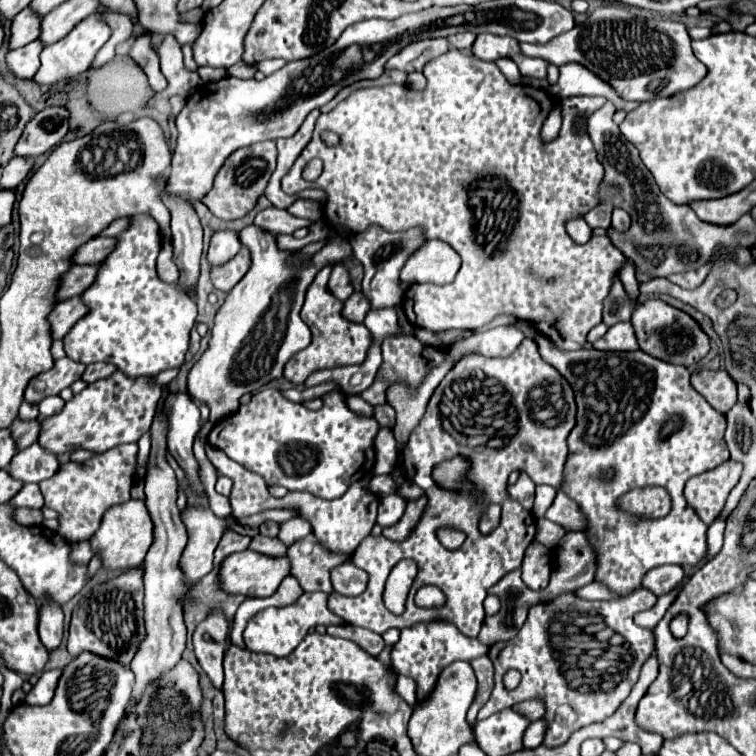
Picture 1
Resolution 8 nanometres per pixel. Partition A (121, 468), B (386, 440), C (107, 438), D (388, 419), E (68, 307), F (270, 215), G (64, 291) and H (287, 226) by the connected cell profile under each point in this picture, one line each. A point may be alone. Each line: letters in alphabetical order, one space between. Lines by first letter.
A
B
C
D
E
F H
G

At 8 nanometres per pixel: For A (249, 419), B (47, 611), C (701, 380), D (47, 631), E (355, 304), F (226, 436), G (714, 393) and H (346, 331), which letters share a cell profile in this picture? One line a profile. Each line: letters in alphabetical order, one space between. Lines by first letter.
A F
B D
C G
E
H

